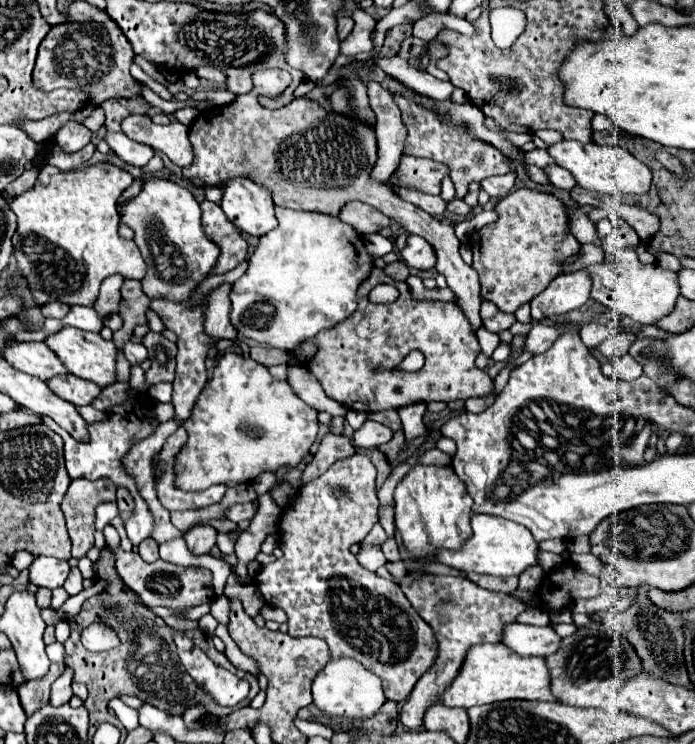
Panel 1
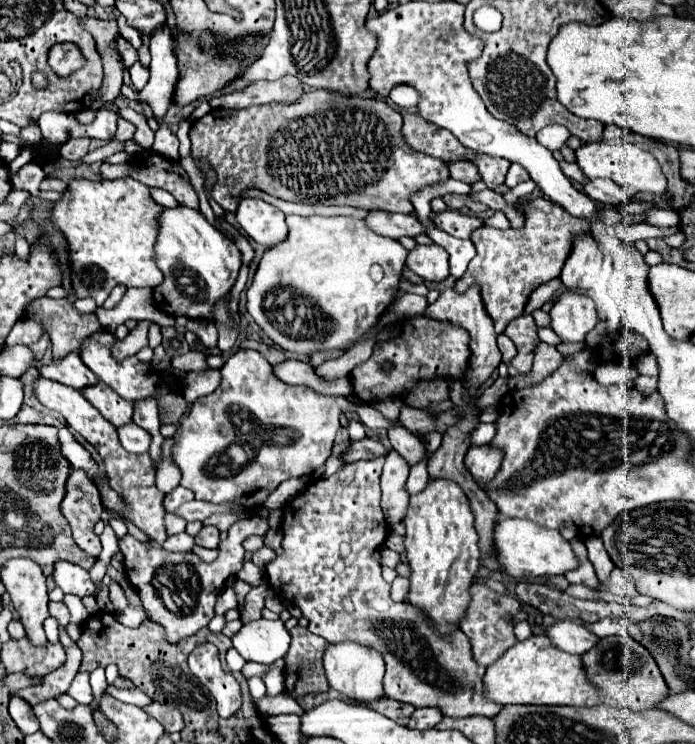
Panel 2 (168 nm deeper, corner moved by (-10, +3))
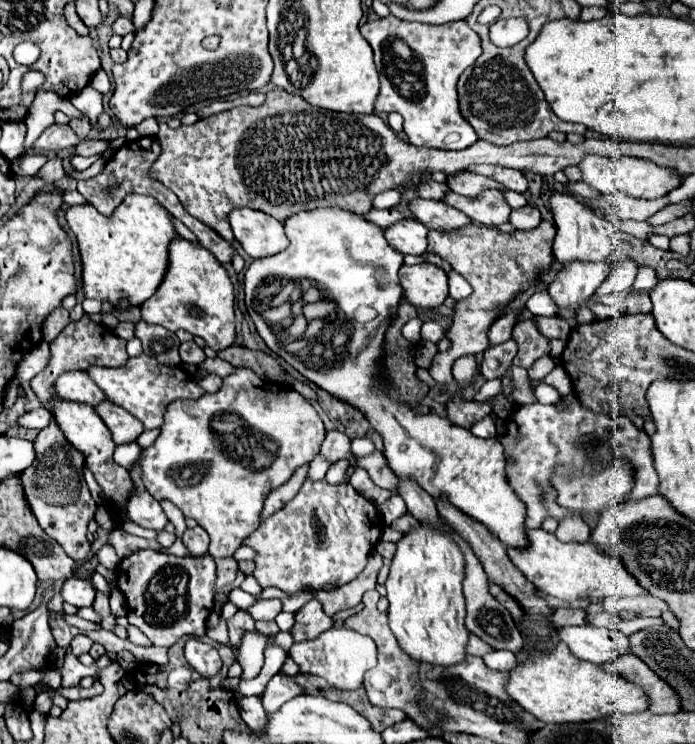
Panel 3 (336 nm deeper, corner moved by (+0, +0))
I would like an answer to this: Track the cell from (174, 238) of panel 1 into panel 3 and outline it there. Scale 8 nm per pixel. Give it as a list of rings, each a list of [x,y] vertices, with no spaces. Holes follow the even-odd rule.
[[[176,238],[174,244],[170,244],[170,264],[164,282],[158,292],[140,306],[140,310],[144,322],[164,326],[170,332],[186,330],[204,338],[204,342],[216,352],[232,346],[236,340],[234,288],[226,270],[214,260],[212,252],[194,246],[184,238]]]

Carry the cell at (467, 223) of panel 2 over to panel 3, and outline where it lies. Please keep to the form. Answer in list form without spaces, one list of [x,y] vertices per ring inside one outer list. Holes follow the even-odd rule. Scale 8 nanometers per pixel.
[[[404,220],[384,230],[386,240],[392,244],[394,250],[406,254],[420,256],[426,252],[428,246],[428,228],[422,226],[418,220]]]

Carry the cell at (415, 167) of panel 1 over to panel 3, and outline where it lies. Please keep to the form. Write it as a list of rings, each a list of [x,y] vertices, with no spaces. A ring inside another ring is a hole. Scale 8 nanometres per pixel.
[[[460,172],[456,176],[450,176],[450,188],[456,192],[456,194],[462,194],[462,196],[478,196],[480,192],[488,190],[488,188],[496,188],[500,192],[504,192],[506,188],[486,176],[478,176],[478,174],[470,174],[470,172]]]

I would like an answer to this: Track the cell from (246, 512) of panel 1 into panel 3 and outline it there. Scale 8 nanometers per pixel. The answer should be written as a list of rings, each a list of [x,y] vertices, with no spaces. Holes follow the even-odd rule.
[[[138,464],[132,468],[132,476],[134,476],[134,484],[138,486],[138,494],[134,498],[130,498],[130,502],[126,506],[126,514],[128,514],[130,522],[136,522],[138,526],[148,528],[148,530],[162,530],[168,524],[168,520],[164,516],[164,510],[160,508],[160,502],[156,502],[146,492],[146,488],[142,488]]]

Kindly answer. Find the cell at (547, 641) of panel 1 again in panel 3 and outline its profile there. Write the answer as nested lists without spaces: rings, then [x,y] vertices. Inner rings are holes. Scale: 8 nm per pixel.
[[[586,624],[560,628],[558,640],[566,642],[574,656],[592,664],[608,664],[630,652],[630,642],[622,632]]]

